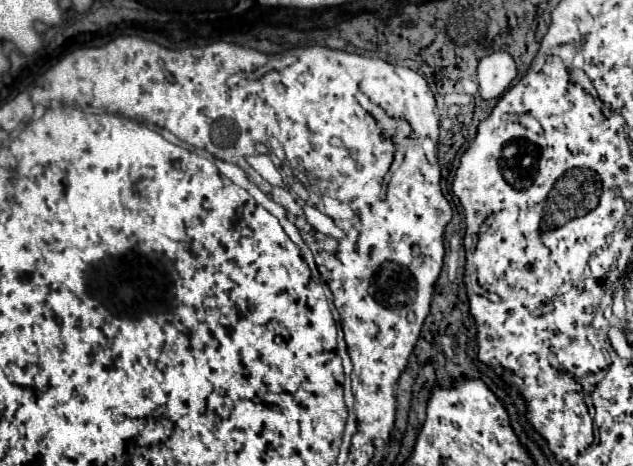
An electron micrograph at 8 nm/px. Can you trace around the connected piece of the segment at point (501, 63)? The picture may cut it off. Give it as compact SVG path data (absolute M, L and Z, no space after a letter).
M495 51L479 61L477 79L479 79L479 95L483 99L497 99L501 97L511 81L515 79L517 69L515 61L505 51Z

